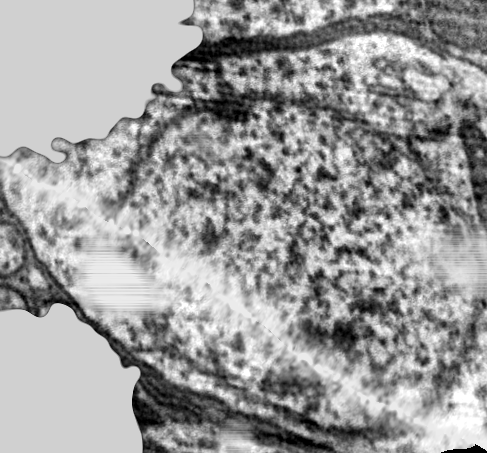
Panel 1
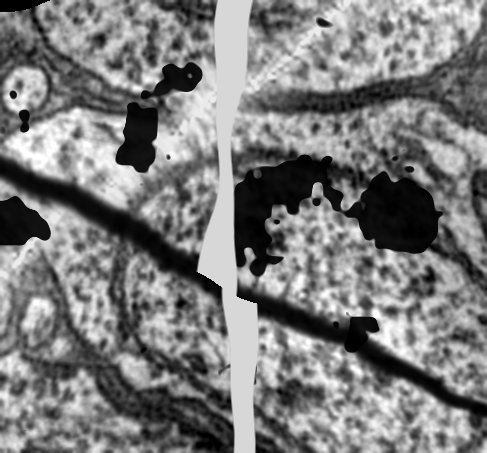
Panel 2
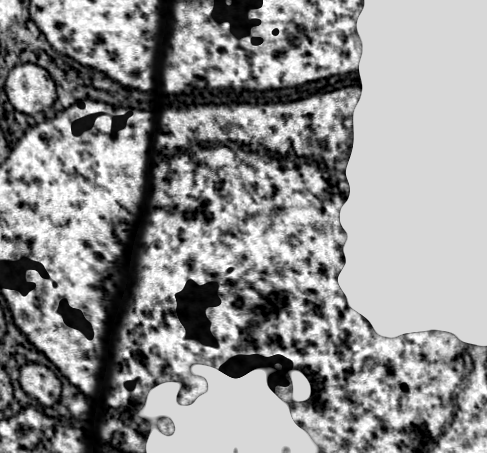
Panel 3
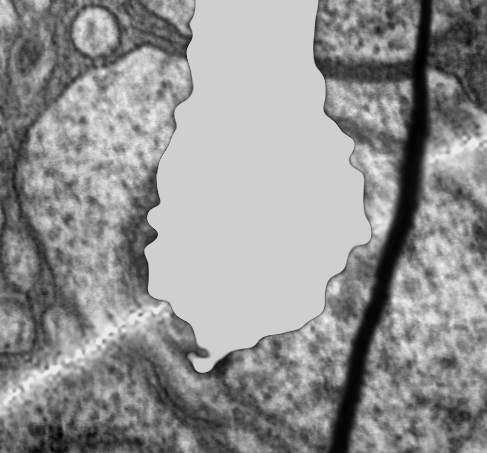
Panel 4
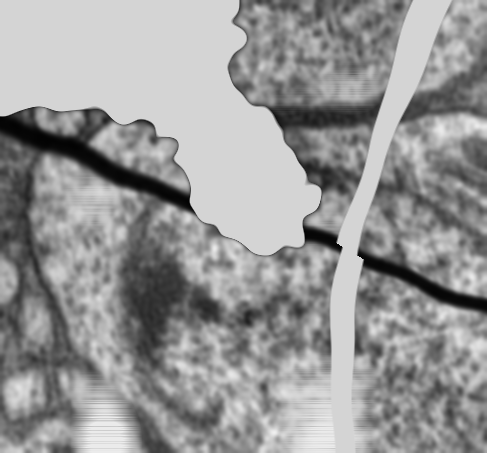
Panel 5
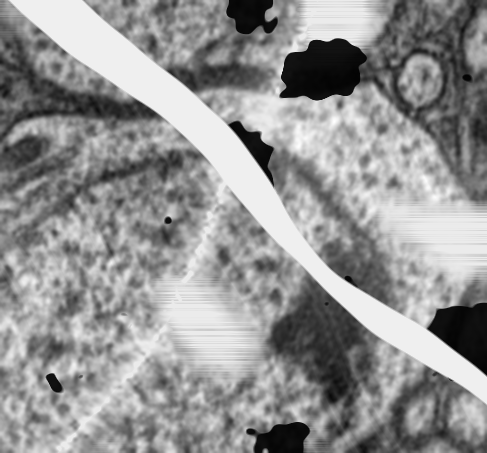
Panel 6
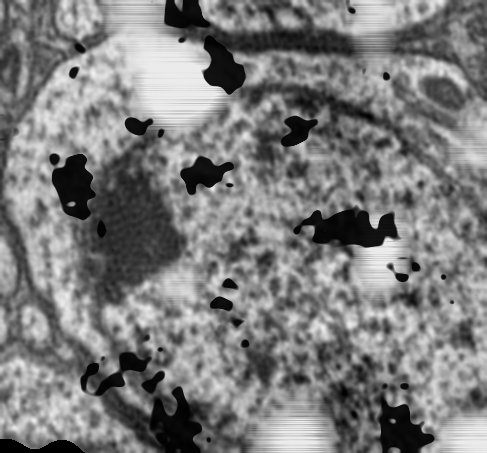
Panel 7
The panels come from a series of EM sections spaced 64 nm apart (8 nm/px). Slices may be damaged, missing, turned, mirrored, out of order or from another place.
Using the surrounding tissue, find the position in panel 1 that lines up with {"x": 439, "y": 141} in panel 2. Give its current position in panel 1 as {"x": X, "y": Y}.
{"x": 416, "y": 69}

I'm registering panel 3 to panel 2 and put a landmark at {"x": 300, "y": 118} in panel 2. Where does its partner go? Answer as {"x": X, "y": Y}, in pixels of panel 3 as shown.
{"x": 239, "y": 114}

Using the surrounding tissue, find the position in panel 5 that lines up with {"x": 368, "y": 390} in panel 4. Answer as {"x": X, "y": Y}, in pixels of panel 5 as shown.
{"x": 425, "y": 423}

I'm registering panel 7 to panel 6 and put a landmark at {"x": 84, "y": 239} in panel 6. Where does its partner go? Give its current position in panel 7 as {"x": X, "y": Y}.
{"x": 389, "y": 186}

